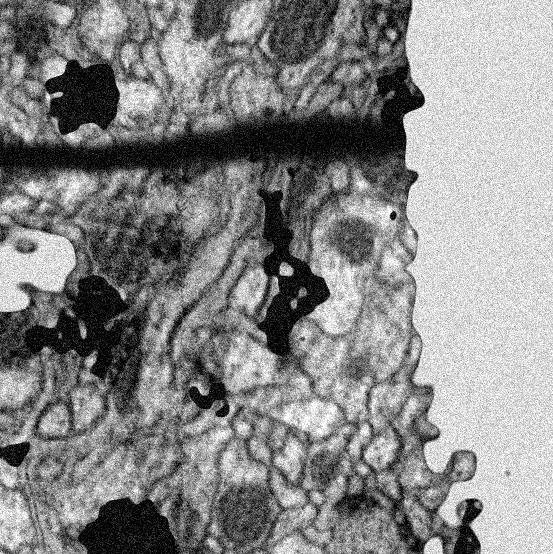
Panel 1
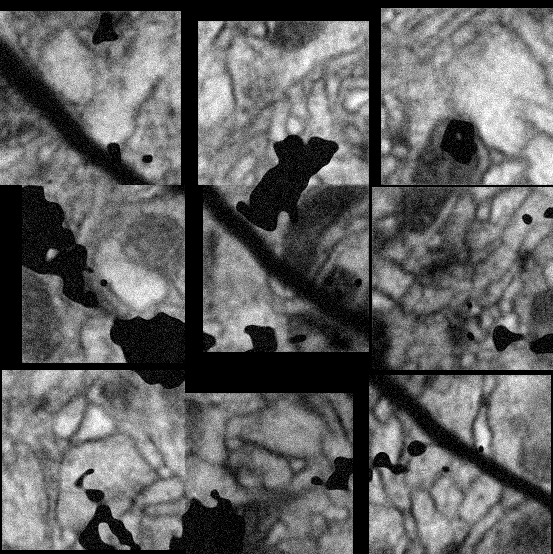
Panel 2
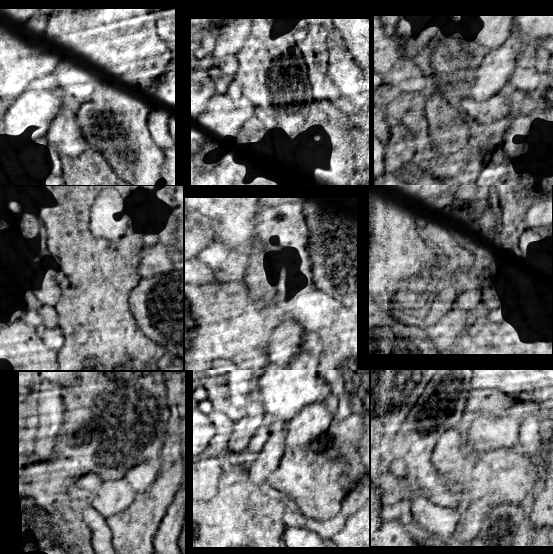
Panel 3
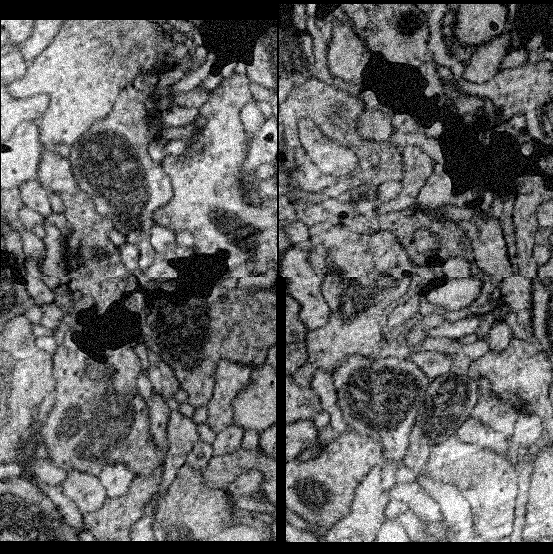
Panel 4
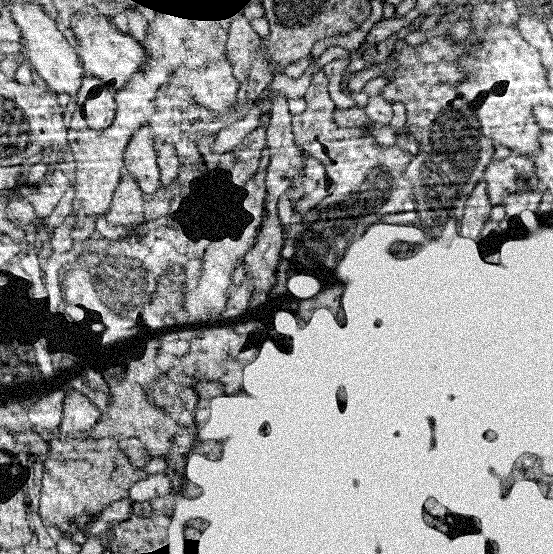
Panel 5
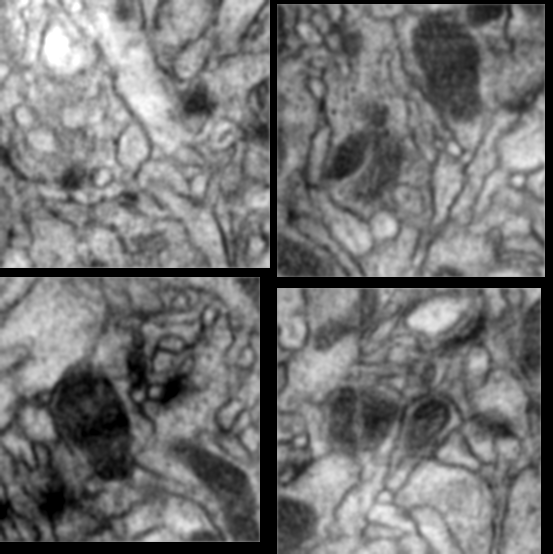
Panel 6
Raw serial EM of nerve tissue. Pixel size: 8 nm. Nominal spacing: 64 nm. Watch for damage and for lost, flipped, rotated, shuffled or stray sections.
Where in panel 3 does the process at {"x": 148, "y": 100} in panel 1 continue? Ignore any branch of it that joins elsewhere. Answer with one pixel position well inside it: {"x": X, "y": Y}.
{"x": 491, "y": 27}

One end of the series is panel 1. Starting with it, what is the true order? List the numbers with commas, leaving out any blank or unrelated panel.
1, 5, 2, 6, 4, 3

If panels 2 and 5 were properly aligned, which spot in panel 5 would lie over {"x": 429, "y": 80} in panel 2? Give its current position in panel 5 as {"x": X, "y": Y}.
{"x": 428, "y": 74}

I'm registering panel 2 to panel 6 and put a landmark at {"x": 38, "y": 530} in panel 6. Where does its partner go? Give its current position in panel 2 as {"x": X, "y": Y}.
{"x": 487, "y": 284}

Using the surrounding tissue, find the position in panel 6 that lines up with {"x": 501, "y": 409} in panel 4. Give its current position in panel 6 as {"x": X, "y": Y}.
{"x": 480, "y": 432}

